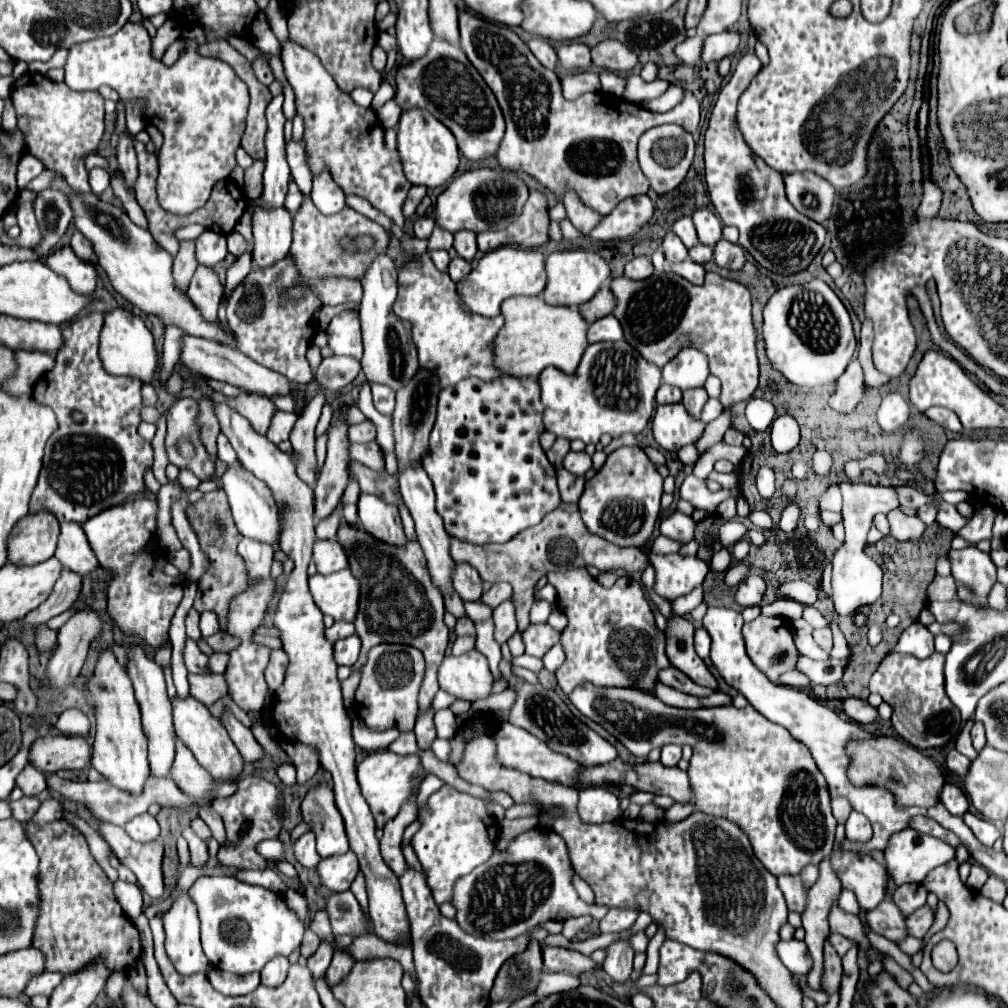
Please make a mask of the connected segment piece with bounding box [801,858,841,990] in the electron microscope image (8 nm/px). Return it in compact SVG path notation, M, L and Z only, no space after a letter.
M825 858L819 864L819 878L811 886L807 894L805 910L801 912L803 928L805 928L805 944L809 948L809 954L813 958L813 970L807 974L807 986L811 990L823 990L823 942L829 934L827 924L827 912L831 908L831 902L839 896L841 886L835 876L835 872L829 866L829 860Z

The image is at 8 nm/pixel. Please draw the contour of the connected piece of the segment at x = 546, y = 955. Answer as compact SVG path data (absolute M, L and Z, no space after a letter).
M547 946L543 948L543 962L549 972L571 972L571 974L585 974L601 968L589 956L569 950L563 946Z

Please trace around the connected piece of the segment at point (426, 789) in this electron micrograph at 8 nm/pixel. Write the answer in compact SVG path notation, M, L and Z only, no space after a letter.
M427 774L425 778L423 778L423 782L421 782L421 792L419 792L419 806L427 800L427 796L431 796L437 788L441 788L443 786L443 780L439 780L435 774Z

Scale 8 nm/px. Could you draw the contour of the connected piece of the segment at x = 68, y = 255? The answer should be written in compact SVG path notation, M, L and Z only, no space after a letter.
M63 246L57 252L51 252L49 256L45 256L43 262L57 276L63 276L71 284L71 290L75 290L77 294L93 294L97 284L97 272L93 264L81 260L71 246Z

